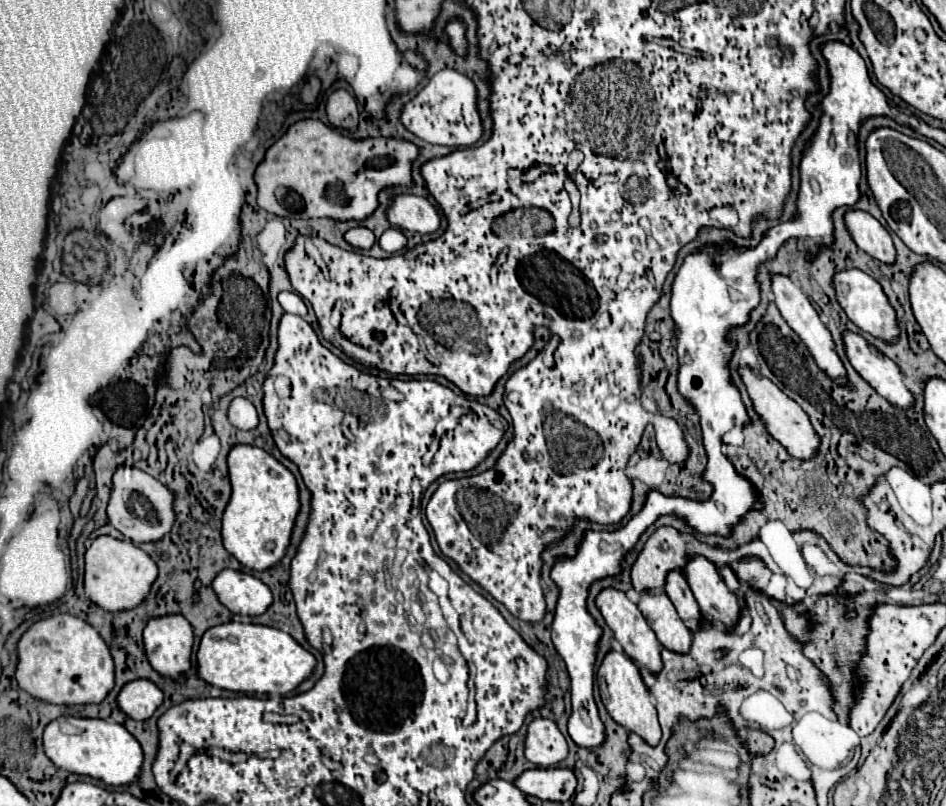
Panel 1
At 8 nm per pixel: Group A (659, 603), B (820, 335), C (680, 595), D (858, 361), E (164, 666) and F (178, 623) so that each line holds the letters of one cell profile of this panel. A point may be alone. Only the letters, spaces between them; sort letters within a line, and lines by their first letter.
A
B
C
D
E F

